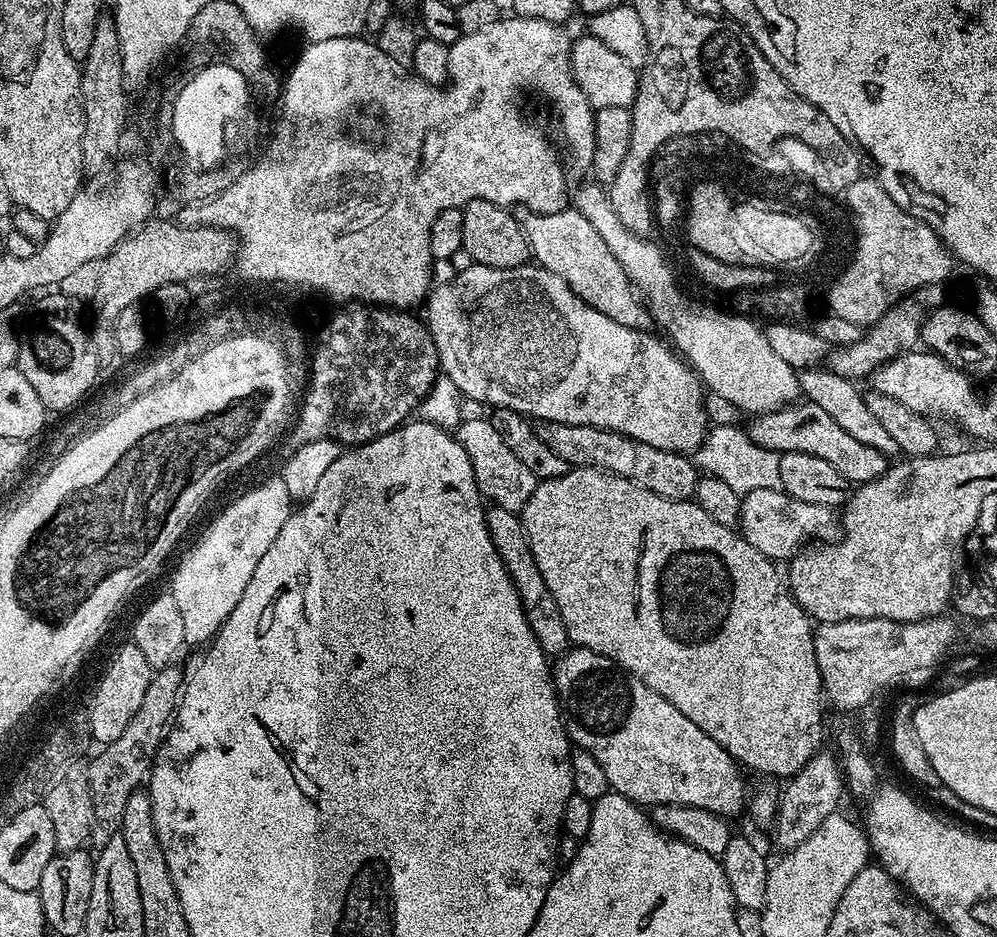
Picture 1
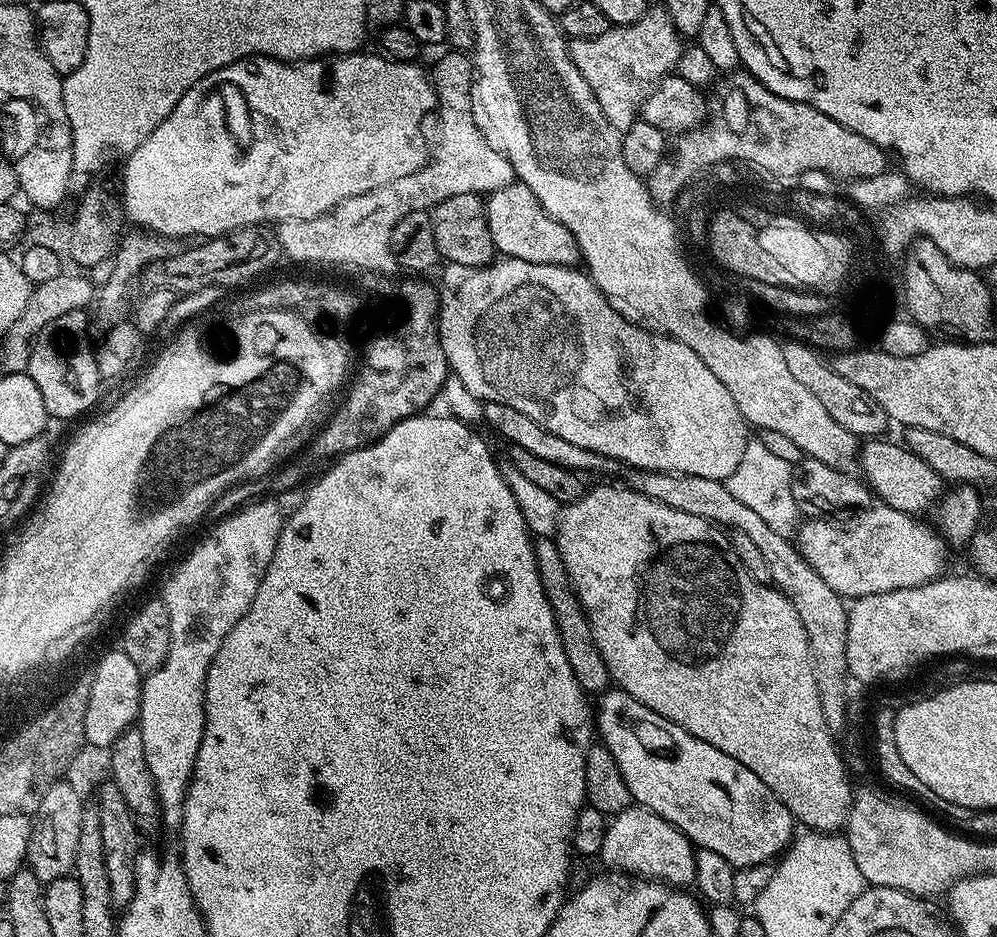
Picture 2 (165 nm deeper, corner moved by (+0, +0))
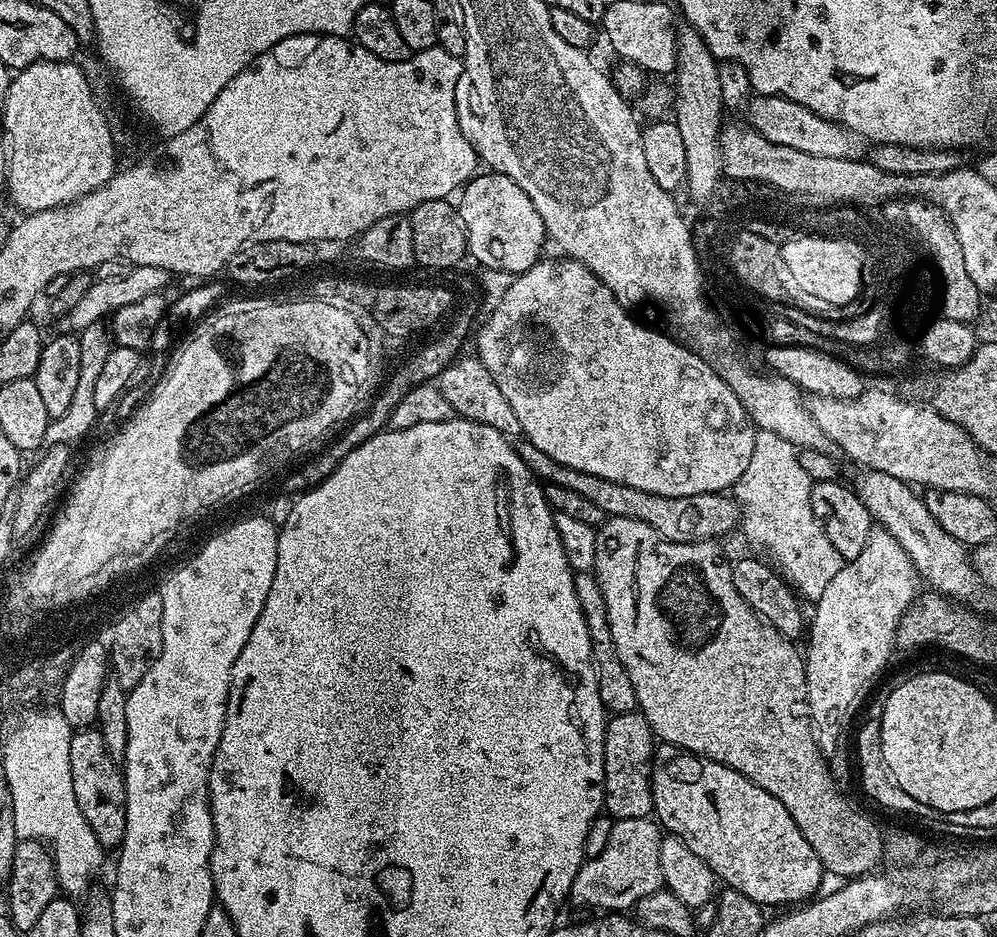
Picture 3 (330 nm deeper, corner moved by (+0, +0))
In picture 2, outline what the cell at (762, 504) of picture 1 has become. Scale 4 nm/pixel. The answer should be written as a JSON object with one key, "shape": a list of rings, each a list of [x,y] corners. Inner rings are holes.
{"shape":[[[883,502],[859,513],[855,520],[853,528],[839,528],[828,518],[808,518],[798,528],[799,552],[818,574],[822,574],[826,586],[838,595],[855,598],[882,594],[922,586],[945,575],[944,563],[950,548],[935,527],[927,528],[913,515],[894,510]]]}

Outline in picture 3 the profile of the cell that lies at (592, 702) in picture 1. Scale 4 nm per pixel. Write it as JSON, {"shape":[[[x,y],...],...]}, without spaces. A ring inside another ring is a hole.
{"shape":[[[676,750],[671,754],[673,756],[666,757],[661,764],[659,761],[652,770],[654,816],[665,833],[682,838],[682,842],[686,842],[686,846],[690,846],[690,850],[694,850],[694,854],[698,854],[698,858],[702,858],[702,862],[706,862],[706,866],[710,866],[710,870],[716,875],[717,881],[746,894],[746,898],[750,898],[758,905],[790,904],[786,906],[796,906],[801,902],[811,901],[820,892],[820,883],[826,871],[824,864],[816,856],[816,851],[812,849],[810,842],[806,842],[806,838],[800,827],[794,822],[794,818],[790,818],[790,810],[786,810],[786,806],[782,806],[782,802],[778,802],[778,798],[766,794],[766,790],[762,790],[762,786],[754,786],[754,782],[750,782],[750,778],[746,778],[718,762],[708,760],[705,756],[693,756],[691,752],[683,750]]]}

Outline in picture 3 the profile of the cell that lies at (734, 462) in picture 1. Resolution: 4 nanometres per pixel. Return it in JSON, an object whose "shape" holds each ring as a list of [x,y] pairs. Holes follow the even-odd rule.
{"shape":[[[759,430],[754,438],[754,450],[746,466],[746,474],[738,478],[734,489],[734,499],[740,505],[743,515],[747,519],[749,516],[756,523],[757,538],[772,551],[771,559],[778,565],[779,571],[808,602],[815,602],[820,597],[822,590],[826,590],[826,585],[834,579],[834,574],[838,574],[838,570],[842,570],[846,563],[838,550],[834,550],[834,542],[826,538],[826,530],[820,525],[818,518],[814,518],[814,510],[810,506],[812,486],[813,481],[809,474],[802,470],[797,448],[779,434],[770,434],[770,430]]]}

